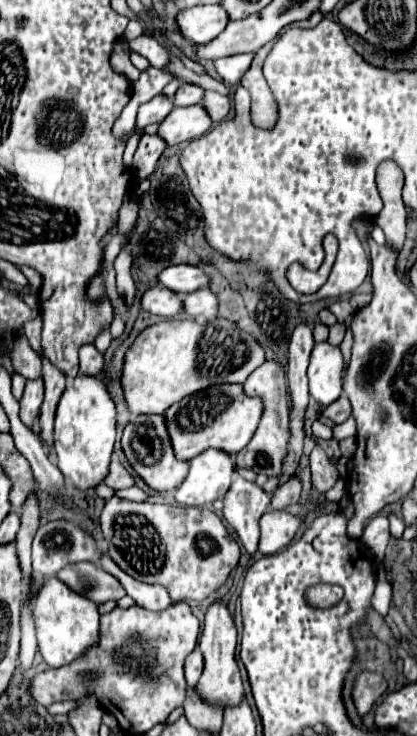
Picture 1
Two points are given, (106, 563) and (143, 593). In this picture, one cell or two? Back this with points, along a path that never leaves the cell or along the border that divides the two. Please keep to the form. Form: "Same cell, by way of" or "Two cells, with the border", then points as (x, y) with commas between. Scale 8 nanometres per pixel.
Same cell, by way of (131, 586)

